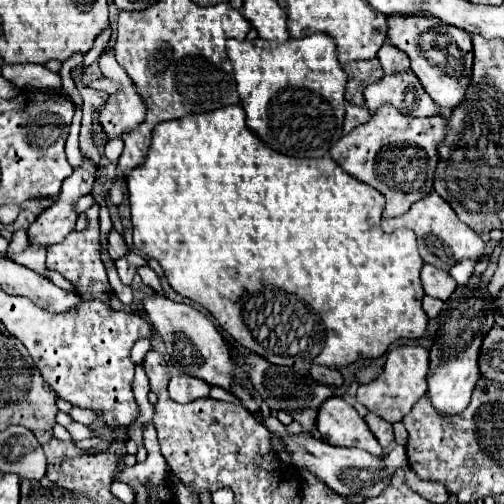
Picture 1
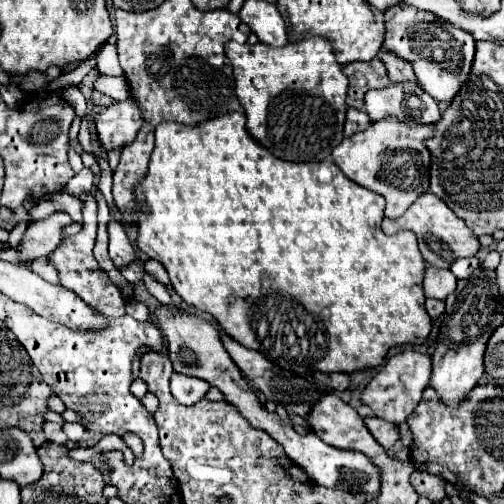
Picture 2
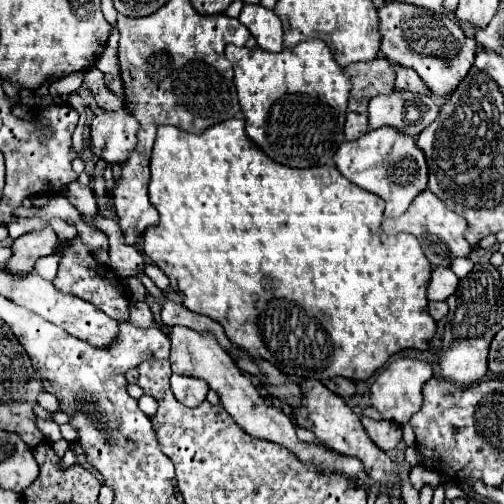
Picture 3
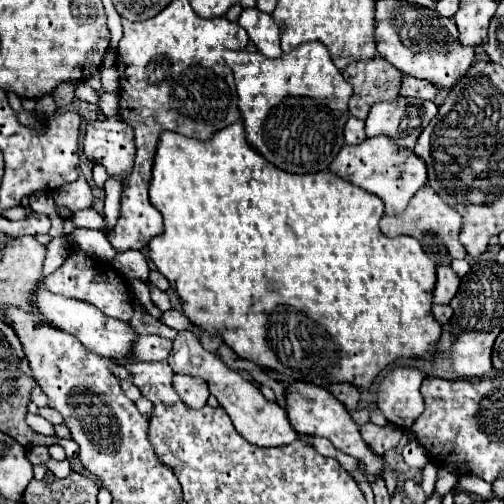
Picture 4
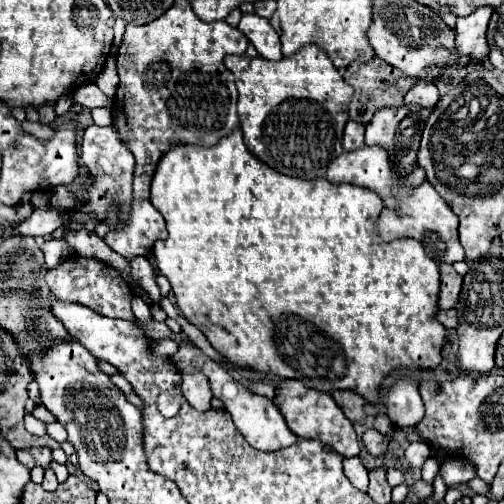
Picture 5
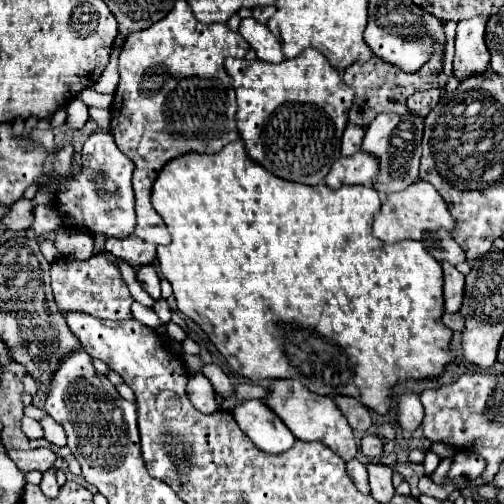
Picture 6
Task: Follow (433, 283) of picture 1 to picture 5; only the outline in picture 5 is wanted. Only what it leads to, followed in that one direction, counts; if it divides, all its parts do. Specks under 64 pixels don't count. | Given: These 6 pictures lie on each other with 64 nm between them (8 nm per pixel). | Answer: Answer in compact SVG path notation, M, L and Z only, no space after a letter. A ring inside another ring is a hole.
M440 264L440 296L438 306L440 308L454 308L456 296L460 294L462 276L448 264Z

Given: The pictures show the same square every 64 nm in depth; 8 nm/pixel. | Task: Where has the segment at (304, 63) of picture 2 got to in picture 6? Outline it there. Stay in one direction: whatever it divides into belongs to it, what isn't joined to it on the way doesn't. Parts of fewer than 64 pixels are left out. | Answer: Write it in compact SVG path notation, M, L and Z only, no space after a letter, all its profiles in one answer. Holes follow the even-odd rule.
M308 48L300 56L280 64L246 58L226 58L224 64L226 72L234 80L238 96L238 132L246 144L248 156L284 180L310 186L322 184L328 168L340 158L340 140L348 124L348 110L354 100L352 88L342 82L340 74L328 64L326 56L316 48Z

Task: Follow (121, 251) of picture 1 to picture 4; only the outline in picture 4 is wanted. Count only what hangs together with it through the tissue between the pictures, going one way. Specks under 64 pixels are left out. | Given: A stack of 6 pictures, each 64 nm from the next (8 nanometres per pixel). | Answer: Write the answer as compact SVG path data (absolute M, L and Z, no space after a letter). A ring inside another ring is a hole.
M82 210L82 212L78 212L76 214L76 220L78 220L78 224L80 226L86 226L86 228L98 228L98 230L102 230L104 226L106 226L106 222L104 222L104 216L100 216L96 210ZM124 250L124 252L116 252L116 258L112 260L112 266L126 278L140 278L140 280L148 280L148 262L144 258L142 252L138 250Z

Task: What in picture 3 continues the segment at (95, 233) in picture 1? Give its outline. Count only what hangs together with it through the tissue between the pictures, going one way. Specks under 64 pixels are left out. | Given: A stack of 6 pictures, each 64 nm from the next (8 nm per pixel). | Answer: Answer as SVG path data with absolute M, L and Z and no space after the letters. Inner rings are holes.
M68 184L68 188L62 192L66 198L70 198L73 206L85 216L86 222L93 227L92 220L98 214L94 192L91 188L80 188L80 184ZM78 236L60 248L60 266L58 266L58 274L52 284L56 288L60 288L62 292L74 294L74 296L94 304L98 310L102 310L104 314L108 314L110 318L114 318L118 322L128 318L128 298L122 294L116 276L94 260L92 252L86 248L82 238L78 238Z

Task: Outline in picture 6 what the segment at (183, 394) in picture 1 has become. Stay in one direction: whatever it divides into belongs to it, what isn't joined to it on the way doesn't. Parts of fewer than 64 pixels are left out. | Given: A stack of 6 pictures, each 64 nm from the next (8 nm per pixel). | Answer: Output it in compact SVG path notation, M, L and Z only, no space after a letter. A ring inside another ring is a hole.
M192 374L188 378L188 384L186 384L186 394L188 394L188 400L192 402L192 406L204 414L212 414L216 412L218 404L214 400L214 388L212 384L206 380L206 376L202 374Z

